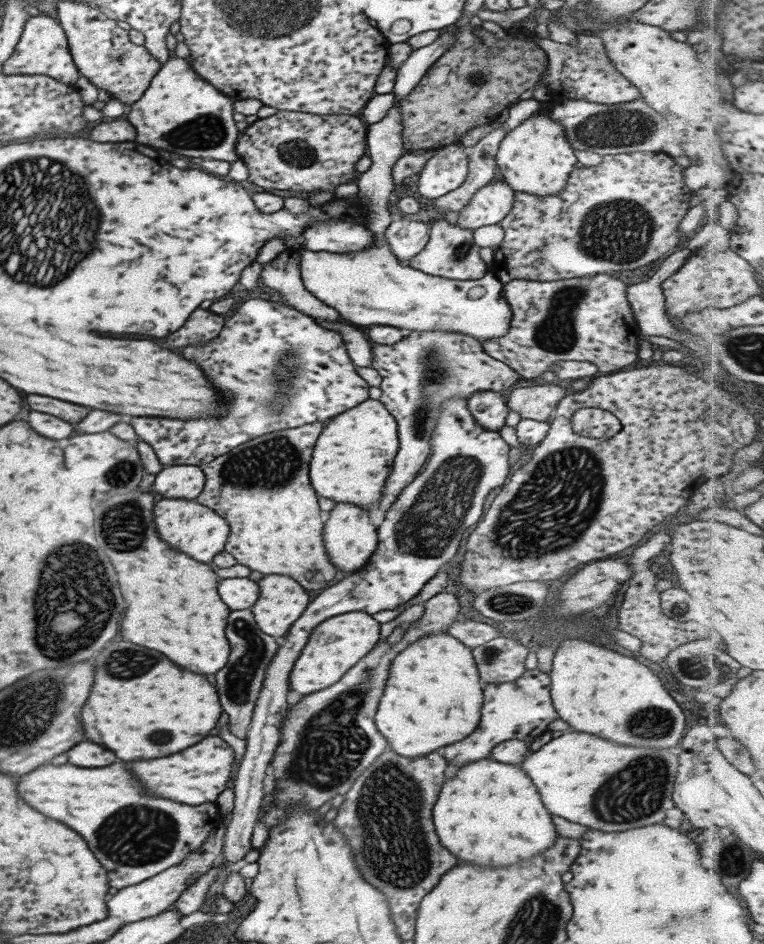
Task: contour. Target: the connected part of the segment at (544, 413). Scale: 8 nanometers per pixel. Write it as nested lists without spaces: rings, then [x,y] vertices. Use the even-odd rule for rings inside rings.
[[[551,384],[517,387],[511,390],[505,404],[509,411],[517,412],[523,420],[547,422],[557,403],[569,392],[569,388]]]

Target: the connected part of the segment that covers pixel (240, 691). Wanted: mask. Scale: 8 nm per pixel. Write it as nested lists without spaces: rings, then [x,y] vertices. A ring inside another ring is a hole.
[[[250,609],[229,612],[225,636],[229,640],[231,652],[229,652],[227,664],[215,674],[217,694],[219,694],[219,702],[221,702],[223,712],[229,714],[229,732],[237,739],[246,739],[255,700],[262,688],[267,665],[271,663],[271,659],[275,655],[277,644],[272,636],[257,628]]]

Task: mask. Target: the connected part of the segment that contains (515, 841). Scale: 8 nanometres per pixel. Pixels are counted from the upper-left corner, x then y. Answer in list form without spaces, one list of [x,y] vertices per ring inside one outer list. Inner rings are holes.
[[[493,760],[465,764],[463,768],[457,768],[453,778],[444,779],[438,796],[439,800],[435,800],[433,806],[435,834],[439,836],[439,844],[465,864],[485,868],[509,866],[531,856],[537,856],[555,844],[557,834],[549,811],[541,806],[536,786],[531,784],[531,780],[527,780],[527,776],[517,766],[499,764]]]

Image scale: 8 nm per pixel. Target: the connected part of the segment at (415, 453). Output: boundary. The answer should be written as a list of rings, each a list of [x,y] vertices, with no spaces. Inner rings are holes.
[[[410,332],[408,336],[393,344],[371,344],[369,367],[381,376],[379,402],[397,422],[398,448],[393,472],[385,480],[377,514],[371,514],[373,524],[383,520],[383,514],[395,502],[397,495],[415,478],[419,468],[429,456],[431,432],[439,420],[439,408],[449,398],[466,400],[473,392],[493,390],[499,392],[515,384],[520,376],[502,362],[483,352],[480,341],[471,340],[455,332]]]

